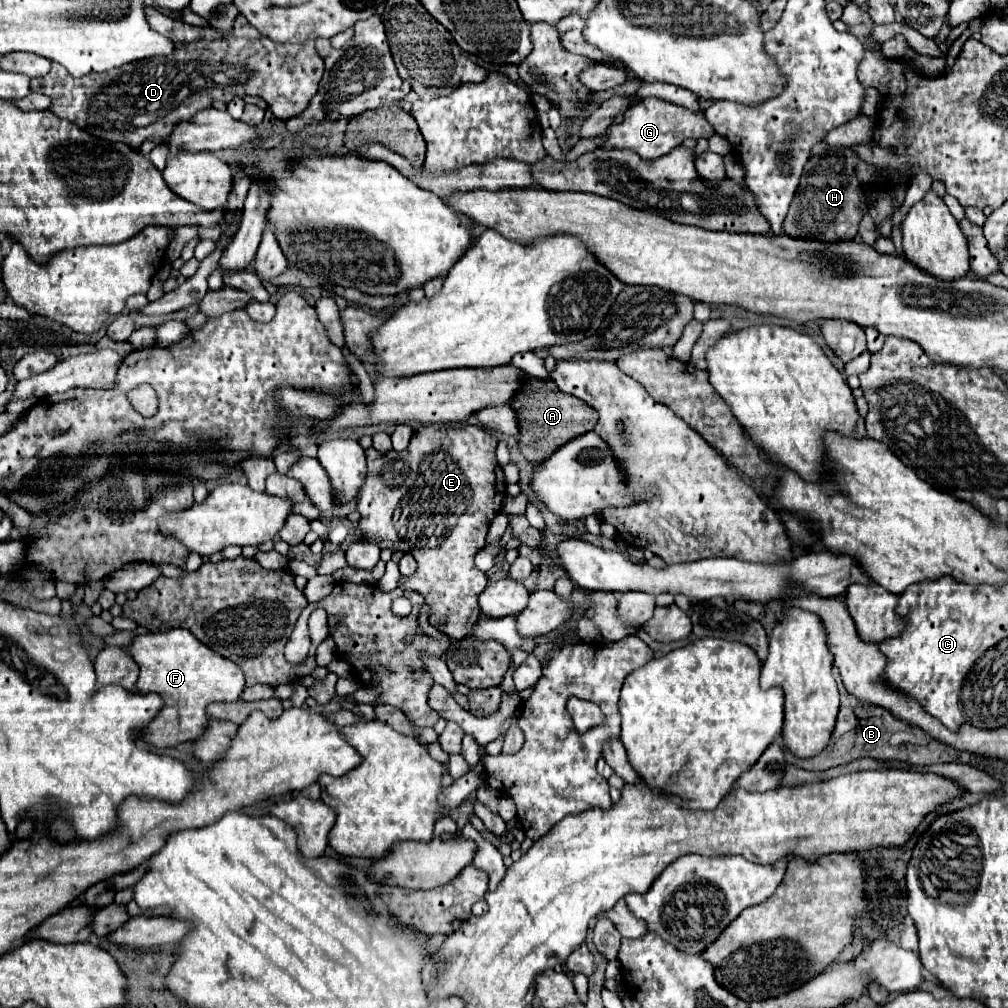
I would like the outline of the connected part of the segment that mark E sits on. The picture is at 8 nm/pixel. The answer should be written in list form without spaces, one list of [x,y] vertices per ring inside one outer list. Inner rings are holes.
[[[420,426],[404,452],[380,454],[374,448],[366,450],[368,478],[358,494],[358,512],[362,516],[358,528],[366,540],[382,548],[410,552],[416,558],[416,574],[400,582],[400,588],[420,592],[430,606],[428,622],[456,640],[468,636],[480,616],[478,596],[488,586],[488,578],[474,566],[474,556],[486,546],[490,524],[506,502],[506,482],[496,460],[496,444],[498,440],[480,426],[458,426],[448,428],[448,432],[438,426]]]

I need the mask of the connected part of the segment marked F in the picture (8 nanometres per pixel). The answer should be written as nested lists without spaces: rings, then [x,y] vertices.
[[[188,630],[142,634],[132,640],[128,654],[140,666],[138,692],[156,692],[164,698],[160,714],[156,714],[156,718],[140,732],[140,740],[154,748],[168,748],[196,740],[208,722],[206,706],[212,702],[236,702],[244,690],[244,674],[240,666],[196,642]]]

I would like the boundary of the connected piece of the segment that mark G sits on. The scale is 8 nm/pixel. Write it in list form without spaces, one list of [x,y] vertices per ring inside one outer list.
[[[644,98],[640,100],[636,106],[630,106],[624,114],[624,122],[622,124],[612,124],[610,126],[610,136],[604,142],[604,146],[600,146],[602,150],[612,150],[612,148],[628,148],[638,152],[642,158],[660,158],[664,154],[668,154],[670,150],[674,150],[676,146],[680,146],[686,138],[710,138],[714,134],[712,126],[708,124],[708,120],[704,118],[704,112],[690,112],[688,108],[676,106],[672,102],[660,100],[660,98]]]

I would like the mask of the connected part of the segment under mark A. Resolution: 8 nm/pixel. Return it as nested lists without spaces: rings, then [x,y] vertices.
[[[530,378],[524,386],[524,390],[510,402],[510,406],[516,410],[520,420],[520,450],[526,456],[528,462],[540,464],[548,454],[554,454],[556,448],[564,446],[568,438],[576,438],[580,434],[590,432],[596,426],[596,410],[588,408],[588,404],[580,402],[576,396],[564,394],[558,390],[558,386],[548,380],[534,380]]]

